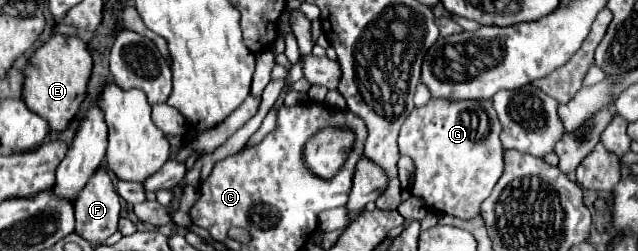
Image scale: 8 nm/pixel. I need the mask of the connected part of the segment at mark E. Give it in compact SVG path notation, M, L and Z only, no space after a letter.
M53 35L41 49L31 57L31 65L25 69L23 99L31 111L37 111L53 131L65 131L75 119L85 95L87 81L91 77L93 61L85 41L69 35Z

